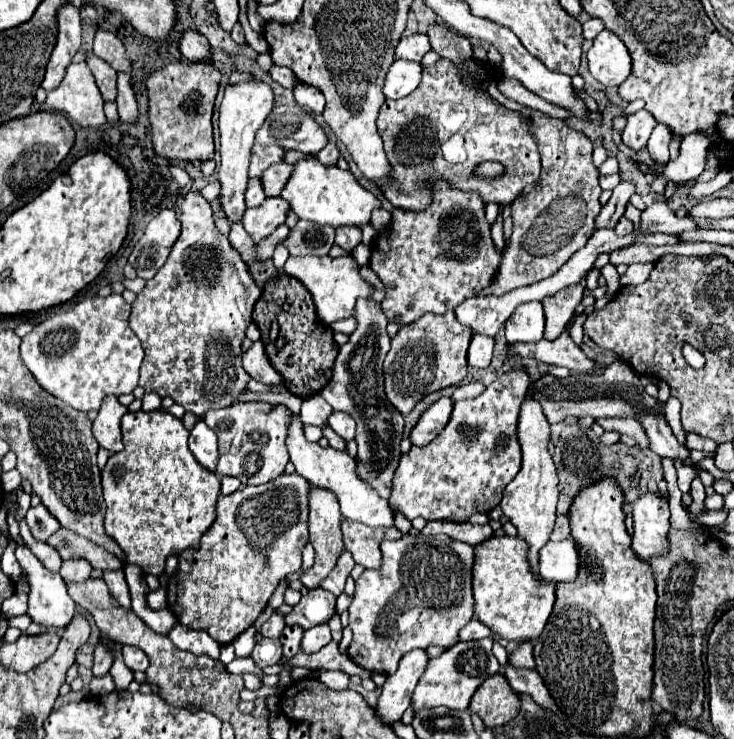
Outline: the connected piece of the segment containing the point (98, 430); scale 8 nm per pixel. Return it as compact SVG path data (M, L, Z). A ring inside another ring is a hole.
M108 396L102 400L102 408L94 420L92 432L98 440L98 444L110 452L118 452L124 448L122 434L120 434L120 420L126 412L128 412L128 408L122 406L116 396Z

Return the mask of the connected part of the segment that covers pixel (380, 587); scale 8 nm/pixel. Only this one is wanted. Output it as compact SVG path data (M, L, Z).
M402 536L400 540L384 540L380 544L382 566L378 570L364 570L356 580L354 600L348 608L350 628L354 632L348 656L354 664L370 672L394 674L400 658L412 648L442 646L450 648L458 642L458 632L472 620L472 566L474 546L446 538L446 536Z

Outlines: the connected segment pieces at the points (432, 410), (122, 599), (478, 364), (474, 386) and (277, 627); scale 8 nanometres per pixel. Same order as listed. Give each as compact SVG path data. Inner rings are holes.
M440 398L438 402L434 402L418 420L418 424L414 426L410 440L414 446L426 446L430 444L448 424L452 414L452 400L450 398Z
M108 570L108 572L104 572L102 578L108 584L112 598L128 610L130 608L130 594L128 594L128 586L126 586L126 580L124 580L124 572L122 570L118 570L118 572Z
M474 334L468 348L468 364L474 368L488 368L494 352L494 338Z
M482 382L462 384L462 386L458 386L458 388L454 390L452 400L454 400L454 402L458 402L458 400L472 400L472 398L476 398L476 396L482 394L482 392L484 392L484 384L482 384Z
M274 612L260 628L262 636L264 638L280 638L282 636L282 630L286 628L286 622L284 622L284 614L280 612Z

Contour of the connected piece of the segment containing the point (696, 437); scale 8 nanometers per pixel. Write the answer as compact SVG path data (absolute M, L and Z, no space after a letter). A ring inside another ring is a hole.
M686 432L686 442L684 442L684 446L688 448L688 450L716 450L716 442L712 442L712 440L708 440L708 438L704 438L704 436L700 436L700 434L692 434L692 432Z

